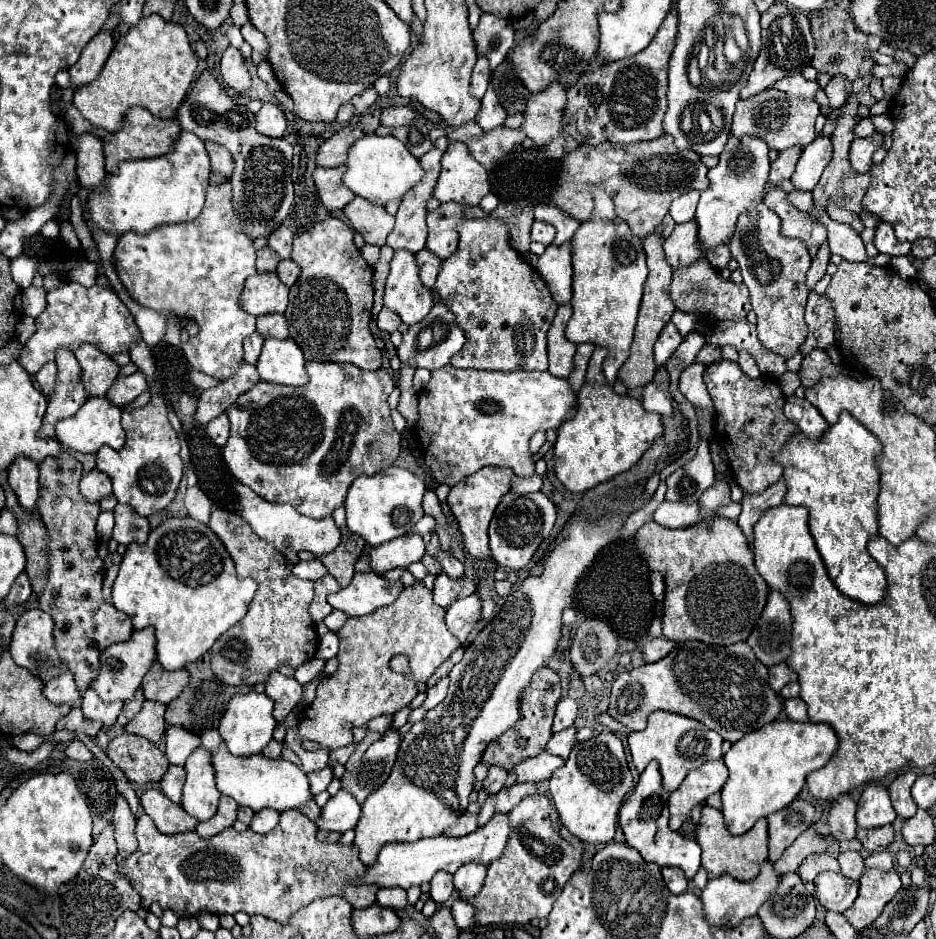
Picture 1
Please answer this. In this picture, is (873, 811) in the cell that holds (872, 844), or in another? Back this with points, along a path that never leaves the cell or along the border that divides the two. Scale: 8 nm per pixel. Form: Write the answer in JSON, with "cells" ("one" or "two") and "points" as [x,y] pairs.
{"cells":"two","points":[[857,828],[863,827],[864,829],[873,829],[876,827],[884,827],[884,825],[892,824]]}

